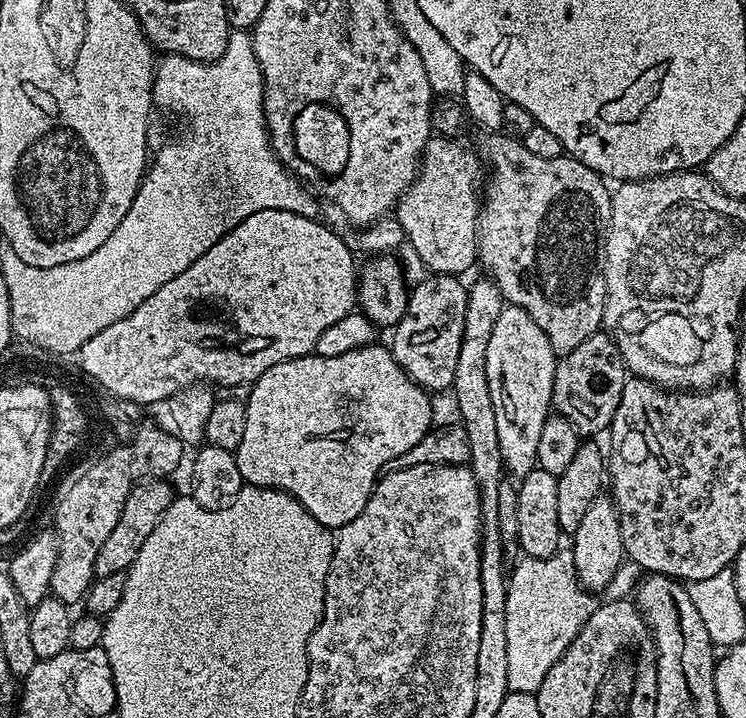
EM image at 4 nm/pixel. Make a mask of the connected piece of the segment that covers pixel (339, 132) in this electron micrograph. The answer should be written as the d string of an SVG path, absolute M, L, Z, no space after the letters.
M310 100L306 102L306 106L302 106L298 110L298 118L292 120L290 124L290 134L292 134L292 144L296 144L294 154L290 158L279 159L284 165L287 160L310 160L310 164L318 164L318 166L310 166L314 168L312 174L306 174L298 168L291 170L297 181L303 182L313 193L321 192L322 197L329 205L335 206L338 198L334 198L336 192L336 184L342 182L348 162L350 162L350 128L346 126L344 118L338 118L334 112L330 112L322 100Z

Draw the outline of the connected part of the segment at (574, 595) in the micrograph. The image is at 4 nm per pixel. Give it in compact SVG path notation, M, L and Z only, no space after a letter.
M561 550L550 554L550 558L524 556L516 569L511 569L508 577L508 597L506 598L506 650L508 652L508 687L513 692L535 694L542 686L542 678L562 658L562 654L574 642L580 627L590 618L598 606L598 600L587 588L583 588L574 570L571 551Z

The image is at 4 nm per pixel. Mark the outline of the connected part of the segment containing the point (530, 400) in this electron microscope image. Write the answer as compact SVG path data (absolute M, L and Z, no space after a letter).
M506 306L494 322L494 334L490 334L490 343L486 349L486 378L490 382L490 398L494 402L494 414L498 425L498 447L502 450L504 471L517 481L524 480L530 470L538 467L538 442L542 435L542 426L553 411L552 391L554 390L554 370L558 357L550 346L550 338L542 334L542 326L526 314L526 310Z

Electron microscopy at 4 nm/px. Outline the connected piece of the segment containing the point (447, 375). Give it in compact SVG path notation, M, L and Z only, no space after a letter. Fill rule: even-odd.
M428 274L408 294L406 314L391 333L392 357L407 376L429 393L451 389L454 366L458 366L458 350L466 326L468 288L460 276ZM425 279L425 280L424 280ZM424 280L424 281L423 281Z

